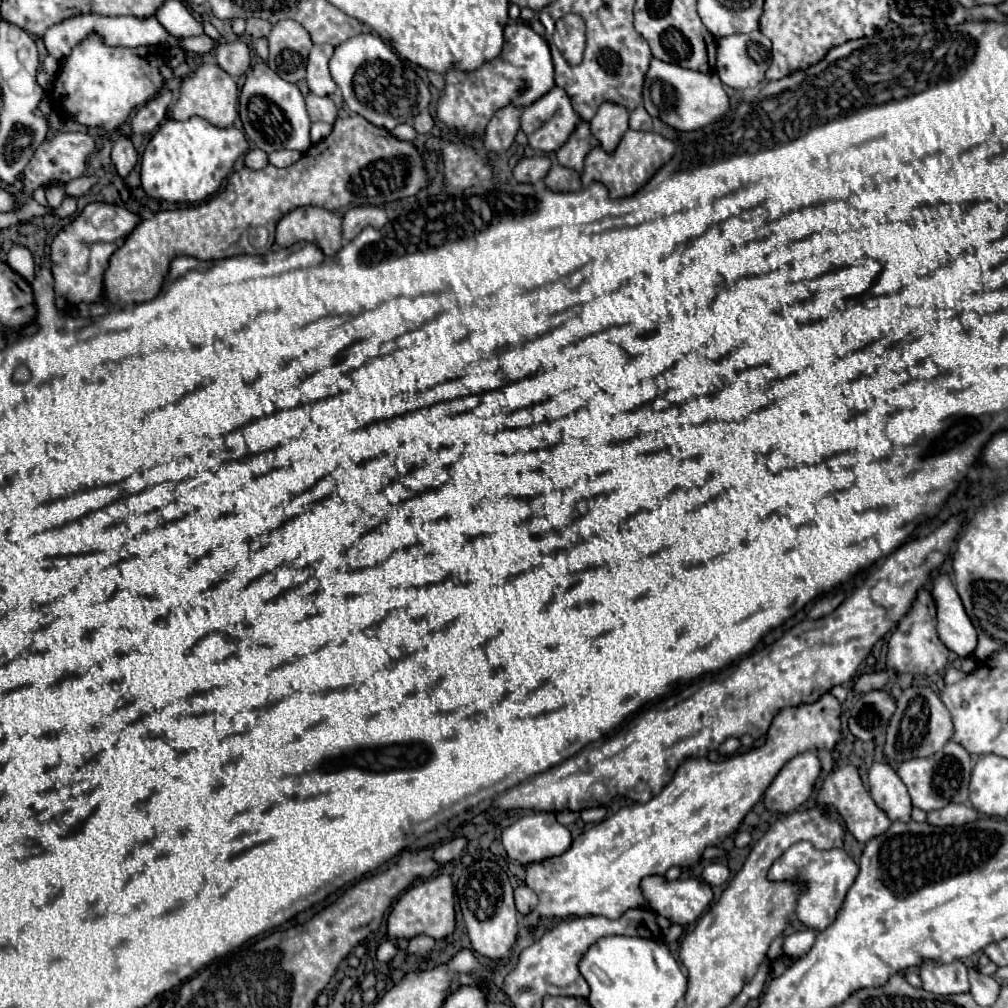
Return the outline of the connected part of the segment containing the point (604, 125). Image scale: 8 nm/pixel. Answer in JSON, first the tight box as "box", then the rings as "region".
{"box":[589,102,629,154],"region":[[[605,102],[603,106],[599,106],[589,126],[591,126],[591,134],[599,140],[601,148],[607,154],[611,154],[629,128],[629,112],[623,110],[623,106]]]}

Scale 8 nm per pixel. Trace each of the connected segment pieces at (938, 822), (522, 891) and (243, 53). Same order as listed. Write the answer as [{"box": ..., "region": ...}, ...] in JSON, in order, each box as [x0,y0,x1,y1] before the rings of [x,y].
[{"box":[927,804,977,826],"region":[[[947,804],[941,810],[933,810],[927,816],[927,822],[933,826],[961,826],[973,822],[977,818],[977,810],[969,804]]]},{"box":[515,886,537,914],"region":[[[519,886],[515,890],[515,904],[519,914],[529,914],[537,906],[537,894],[529,886]]]},{"box":[215,40,251,78],"region":[[[241,40],[221,42],[215,48],[215,60],[227,74],[237,78],[237,76],[241,76],[241,74],[245,74],[249,70],[249,66],[251,66],[251,50]]]}]

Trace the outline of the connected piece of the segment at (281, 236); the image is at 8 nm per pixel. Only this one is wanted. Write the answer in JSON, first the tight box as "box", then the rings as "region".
{"box":[275,206,341,256],"region":[[[307,206],[285,214],[277,224],[275,242],[279,246],[293,246],[295,242],[313,242],[325,256],[333,256],[341,248],[341,218],[335,212]]]}

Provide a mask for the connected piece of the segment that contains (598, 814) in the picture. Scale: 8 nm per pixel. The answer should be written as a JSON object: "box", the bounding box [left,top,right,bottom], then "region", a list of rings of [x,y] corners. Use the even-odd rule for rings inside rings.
{"box":[580,806,606,823],"region":[[[599,806],[582,810],[580,817],[585,823],[598,823],[605,818],[606,813],[606,808]]]}

